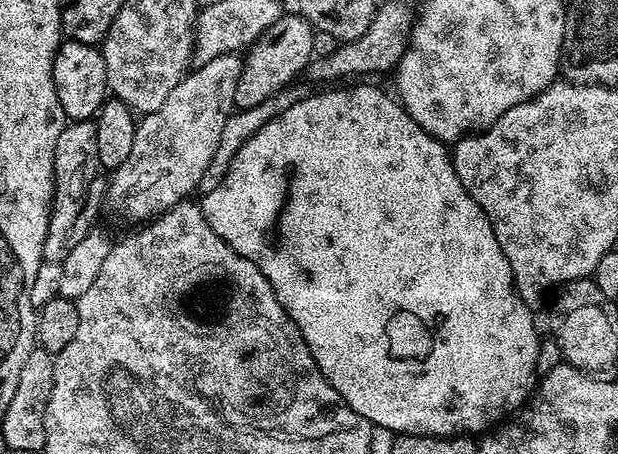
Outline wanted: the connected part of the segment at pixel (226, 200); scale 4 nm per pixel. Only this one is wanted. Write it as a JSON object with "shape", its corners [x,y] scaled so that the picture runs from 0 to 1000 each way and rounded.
{"shape":[[[586,185],[561,187],[566,189],[561,198],[547,198],[553,194],[528,194],[523,196],[528,198],[523,207],[502,207],[497,216],[489,216],[484,225],[472,227],[469,242],[460,244],[451,260],[443,260],[439,269],[427,271],[380,335],[379,350],[374,352],[372,368],[366,374],[366,385],[340,419],[341,447],[332,443],[325,447],[327,474],[340,489],[340,500],[346,515],[362,526],[377,551],[383,551],[396,568],[408,573],[408,581],[414,581],[414,590],[421,590],[421,599],[434,617],[434,626],[440,626],[440,634],[447,643],[447,661],[453,661],[453,670],[463,681],[466,696],[479,711],[482,729],[492,740],[492,749],[502,762],[502,773],[518,811],[518,819],[531,837],[531,846],[537,846],[537,855],[544,855],[547,870],[578,912],[589,916],[597,930],[605,932],[607,938],[620,938],[625,947],[638,949],[639,958],[691,956],[701,965],[741,960],[749,952],[761,960],[778,958],[782,952],[804,941],[820,916],[830,914],[856,879],[861,861],[866,857],[867,824],[864,833],[864,813],[871,806],[871,718],[864,711],[866,685],[853,674],[851,663],[840,652],[838,639],[832,630],[828,590],[809,546],[809,529],[803,529],[803,511],[796,502],[790,476],[780,465],[777,449],[770,449],[770,441],[764,441],[764,432],[757,432],[751,405],[744,405],[744,388],[738,388],[738,370],[735,368],[730,333],[717,315],[710,313],[707,304],[702,304],[693,291],[686,291],[686,282],[680,282],[680,273],[673,273],[673,264],[667,264],[667,256],[660,256],[660,247],[652,242],[649,231],[633,209],[631,218],[621,200],[610,198],[605,189],[579,187]]]}

